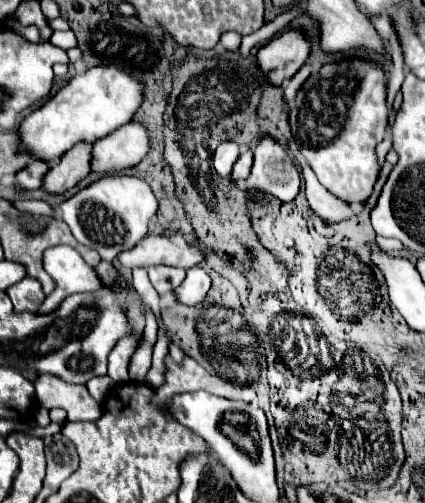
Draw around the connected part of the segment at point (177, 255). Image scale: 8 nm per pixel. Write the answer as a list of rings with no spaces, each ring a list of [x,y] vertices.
[[[145,236],[135,248],[121,252],[117,262],[125,268],[147,268],[153,264],[193,268],[203,260],[203,254],[193,246],[177,246],[167,236]]]

